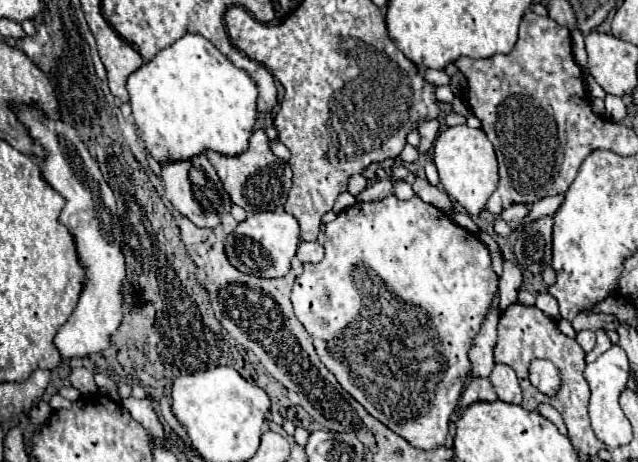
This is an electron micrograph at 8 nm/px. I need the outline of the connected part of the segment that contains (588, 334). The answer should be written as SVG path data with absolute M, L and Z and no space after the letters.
M581 330L581 332L577 334L577 342L581 344L581 348L583 348L585 352L593 350L593 346L595 346L595 332L591 332L591 330Z

